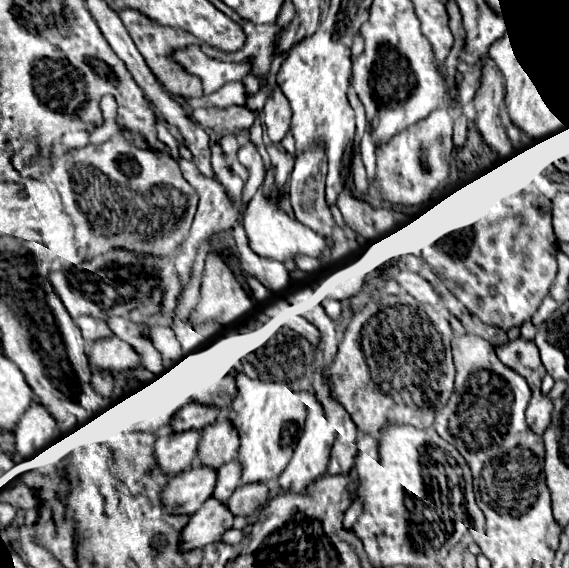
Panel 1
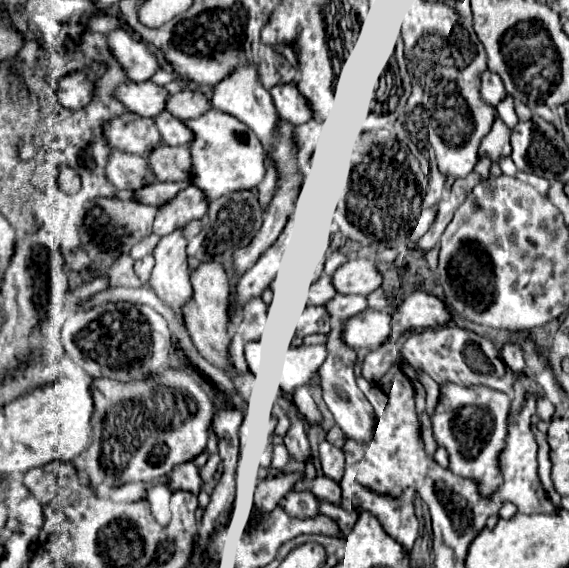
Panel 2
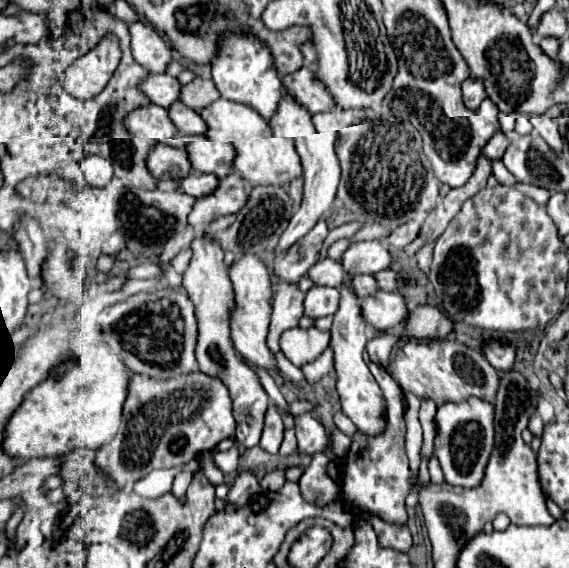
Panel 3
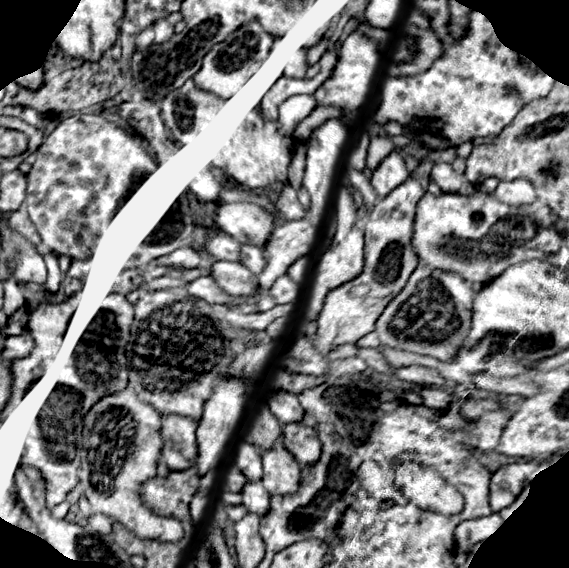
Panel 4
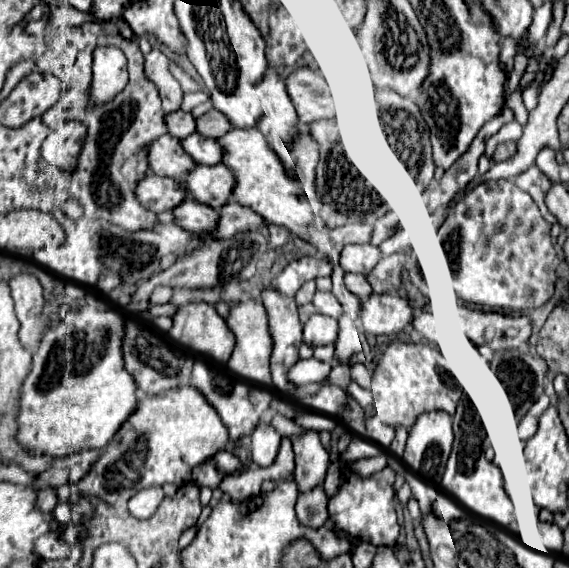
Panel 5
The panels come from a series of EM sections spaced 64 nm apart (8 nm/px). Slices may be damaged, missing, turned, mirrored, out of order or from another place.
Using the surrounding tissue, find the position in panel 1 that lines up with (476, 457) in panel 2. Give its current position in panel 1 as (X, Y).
(388, 36)

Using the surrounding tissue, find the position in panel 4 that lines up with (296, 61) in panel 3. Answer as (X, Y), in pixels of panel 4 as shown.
(183, 480)

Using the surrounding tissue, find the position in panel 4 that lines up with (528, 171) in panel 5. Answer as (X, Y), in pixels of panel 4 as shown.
(20, 234)

